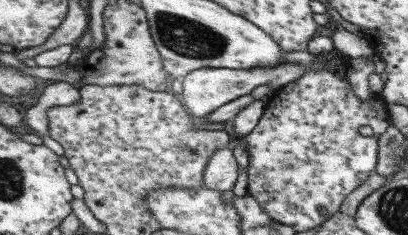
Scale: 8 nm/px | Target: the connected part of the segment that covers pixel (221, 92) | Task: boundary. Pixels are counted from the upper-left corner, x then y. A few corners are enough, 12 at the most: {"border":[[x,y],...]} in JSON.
{"border":[[309,65],[198,69],[183,77],[191,115],[215,109],[267,85],[272,94]]}

